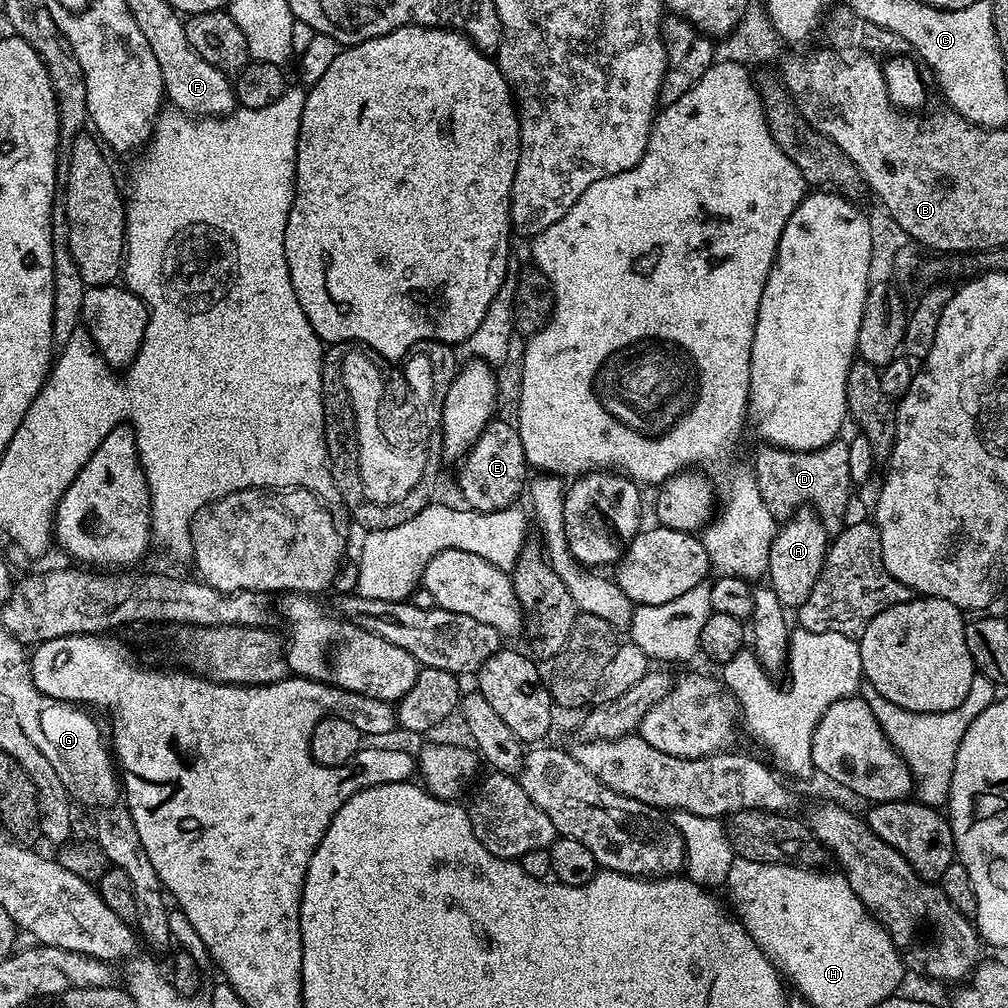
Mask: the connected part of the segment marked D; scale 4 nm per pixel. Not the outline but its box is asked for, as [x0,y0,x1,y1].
[752,438,854,534]

